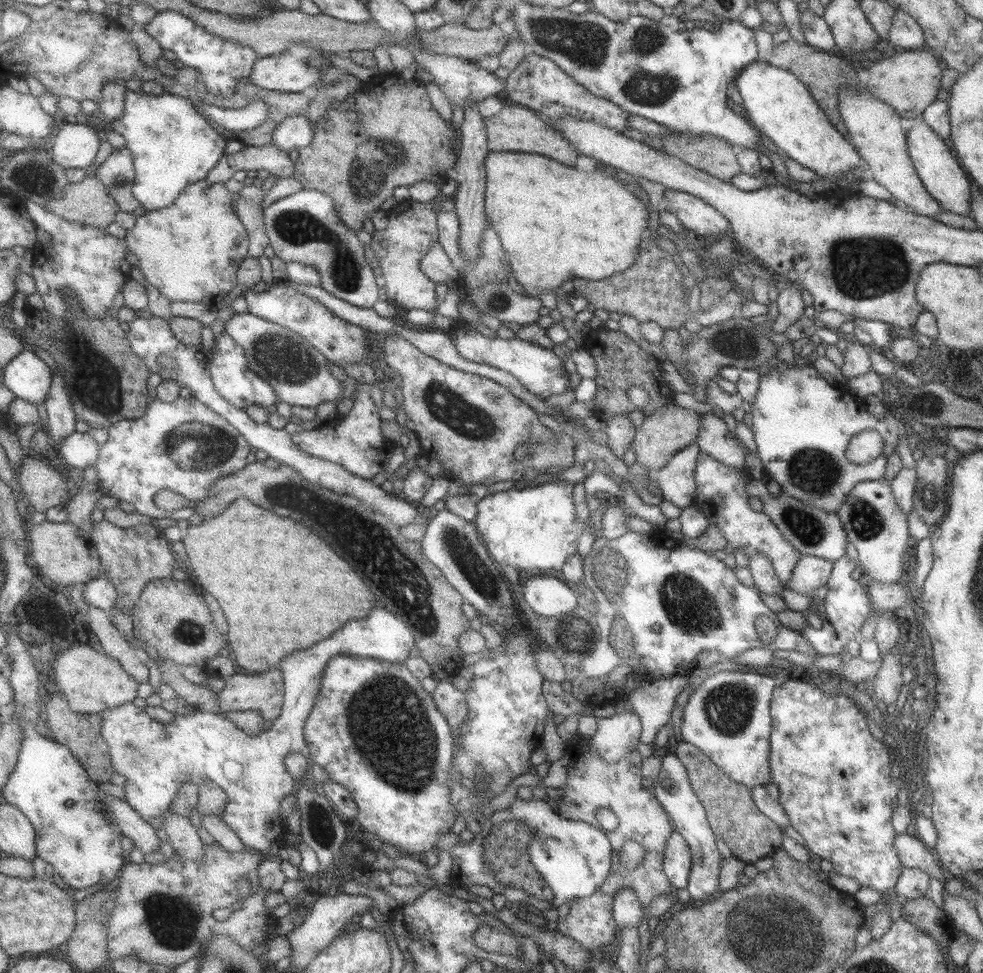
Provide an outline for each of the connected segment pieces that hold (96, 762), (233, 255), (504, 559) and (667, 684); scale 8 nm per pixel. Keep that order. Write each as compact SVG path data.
M56 692L50 696L50 701L46 706L46 720L51 730L51 738L72 749L72 752L76 754L76 757L81 761L81 764L84 765L94 781L98 783L111 783L113 775L116 772L115 767L113 767L113 761L111 760L107 739L103 737L101 732L102 723L91 724L88 730L88 728L86 728L87 724L84 722L86 717L83 713L73 712L65 693Z
M201 180L195 184L185 187L184 192L181 192L177 201L169 207L161 210L149 211L139 216L137 224L126 233L125 238L127 240L127 244L129 244L129 249L131 250L131 253L137 256L141 270L145 273L148 282L153 284L153 286L157 286L159 291L169 298L171 302L202 302L210 306L214 306L216 301L225 300L225 296L227 296L229 292L233 292L233 290L239 286L238 274L240 266L244 263L245 258L250 256L250 236L245 223L243 223L238 213L233 210L231 200L233 200L233 196L231 192L227 190L224 183L211 184L207 180Z
M550 481L529 488L513 488L489 493L478 502L475 526L484 537L489 552L501 567L511 566L517 572L531 570L562 572L563 566L577 553L582 521L575 512L573 483Z
M675 675L658 680L641 682L639 688L623 695L624 702L630 703L639 717L641 734L639 742L651 744L657 731L670 720L671 710L677 694L688 684L688 675Z

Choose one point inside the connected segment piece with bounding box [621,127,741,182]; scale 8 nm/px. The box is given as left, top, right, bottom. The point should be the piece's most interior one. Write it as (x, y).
(711, 155)

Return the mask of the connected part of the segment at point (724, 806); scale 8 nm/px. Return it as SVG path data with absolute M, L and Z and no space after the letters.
M676 742L672 748L675 756L685 766L689 784L707 812L715 838L721 838L731 854L745 864L753 864L759 858L771 856L781 845L781 830L753 803L751 791L743 784L731 780L707 755L688 742Z

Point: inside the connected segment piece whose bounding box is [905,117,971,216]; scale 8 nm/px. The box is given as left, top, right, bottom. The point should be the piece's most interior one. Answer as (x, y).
(942, 176)

